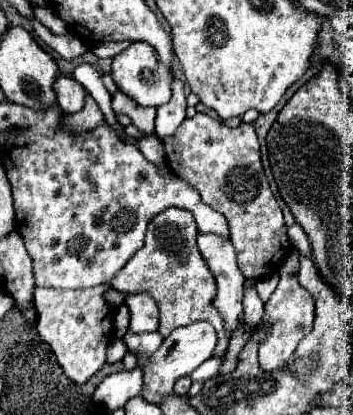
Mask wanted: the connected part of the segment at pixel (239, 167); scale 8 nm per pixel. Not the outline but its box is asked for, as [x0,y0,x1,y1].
[163,112,291,278]

